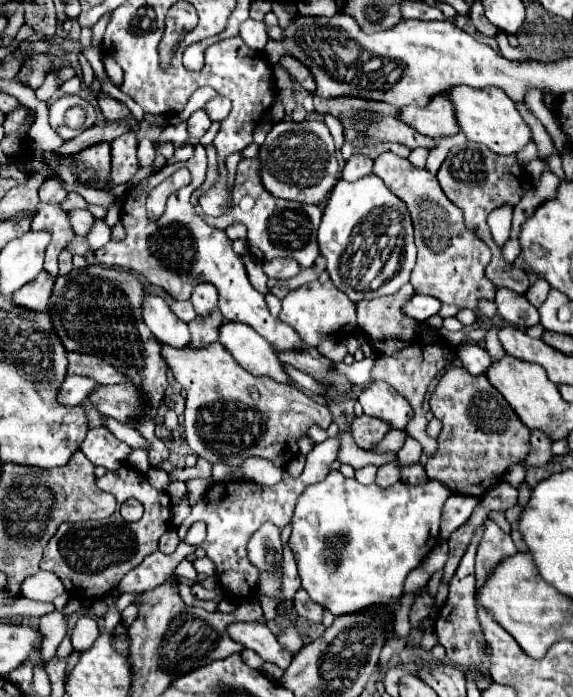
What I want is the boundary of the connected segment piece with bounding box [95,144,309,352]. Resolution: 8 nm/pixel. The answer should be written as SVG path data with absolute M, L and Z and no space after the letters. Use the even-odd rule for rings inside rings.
M199 144L199 146L195 146L193 158L189 158L185 164L181 162L181 164L165 166L163 170L155 172L153 176L149 176L149 178L141 180L137 186L133 186L127 192L127 196L123 200L123 208L121 208L121 222L127 230L127 236L123 242L109 242L105 248L97 250L95 252L97 260L105 266L127 268L127 270L133 270L133 272L145 276L147 282L163 288L175 300L189 300L193 288L199 282L209 282L219 292L219 310L227 322L243 322L243 324L251 326L275 350L281 350L281 352L309 348L309 344L305 344L291 326L287 326L285 322L281 322L279 318L273 318L269 314L263 294L259 294L251 286L243 260L233 252L231 240L227 238L227 234L219 228L209 226L191 206L189 198L191 198L193 190L197 190L205 182L205 174L207 174L207 154L205 154L205 148ZM183 166L187 170L191 170L193 182L169 196L167 210L159 222L147 220L147 214L145 214L147 192L153 190L157 184L161 184L165 178L169 178L175 170L179 170Z

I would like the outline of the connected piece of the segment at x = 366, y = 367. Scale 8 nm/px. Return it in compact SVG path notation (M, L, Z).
M363 358L361 362L353 362L351 366L345 366L343 362L339 362L337 370L341 370L341 373L346 374L348 377L356 377L356 383L359 386L367 386L371 383L369 374L371 374L373 362L375 362L375 358Z

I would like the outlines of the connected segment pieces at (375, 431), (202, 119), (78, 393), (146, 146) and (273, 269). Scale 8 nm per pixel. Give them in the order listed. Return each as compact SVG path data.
M365 414L357 416L351 422L351 434L355 438L355 444L363 450L375 448L387 432L389 432L389 426L385 426L385 422L377 422L377 418L369 418Z
M203 110L195 112L195 114L187 120L187 132L189 132L191 138L201 138L201 136L209 130L209 126L211 126L211 120L209 120L209 116L207 116Z
M67 376L63 386L61 386L61 402L65 404L71 404L71 406L77 406L81 404L85 398L89 398L89 394L93 390L99 388L99 382L95 382L93 378L87 378L87 376Z
M139 140L139 148L137 148L137 158L141 166L151 166L155 162L155 148L149 140Z
M275 258L275 260L267 260L263 264L263 272L267 274L267 278L275 278L275 280L281 280L281 282L293 278L299 270L301 268L291 258Z

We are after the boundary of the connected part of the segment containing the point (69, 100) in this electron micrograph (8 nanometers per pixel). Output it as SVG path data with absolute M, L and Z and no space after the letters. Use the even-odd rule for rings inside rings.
M64 95L49 106L49 124L57 134L63 136L63 140L71 140L79 134L79 130L67 128L65 122L65 112L69 107L74 106L80 106L87 110L83 128L90 128L97 121L97 114L90 101L82 99L78 95Z

